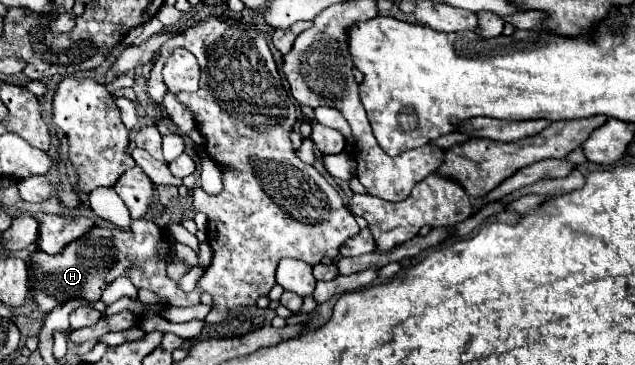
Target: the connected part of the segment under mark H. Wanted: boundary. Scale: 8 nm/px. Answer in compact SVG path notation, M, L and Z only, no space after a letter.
M139 218L139 220L131 220L129 230L123 230L123 228L91 228L85 236L81 236L79 240L73 240L71 244L67 244L63 248L63 252L59 252L59 254L47 254L43 250L35 250L35 252L31 252L31 260L29 260L29 264L33 266L33 280L31 280L29 296L37 304L37 312L49 314L53 308L65 304L67 300L79 298L83 302L97 302L101 298L103 290L115 278L127 276L135 284L137 290L139 288L151 290L157 296L161 296L163 300L167 300L169 306L199 304L199 298L203 294L201 288L195 288L193 292L183 292L179 288L179 284L167 276L167 260L159 256L159 248L157 248L161 240L163 240L163 228L157 226L155 222L147 220L147 218Z

